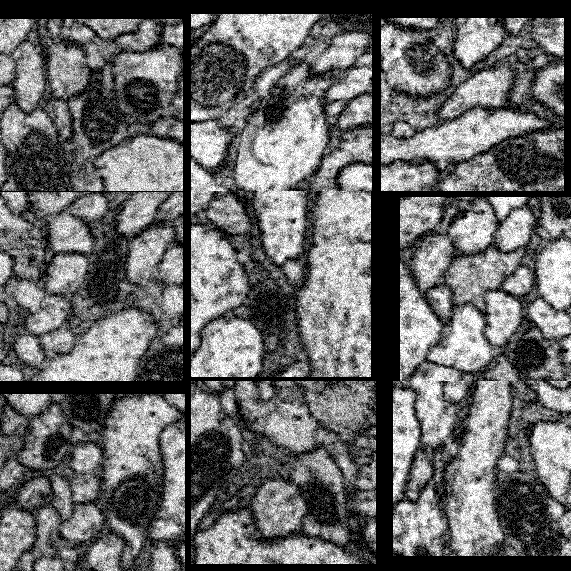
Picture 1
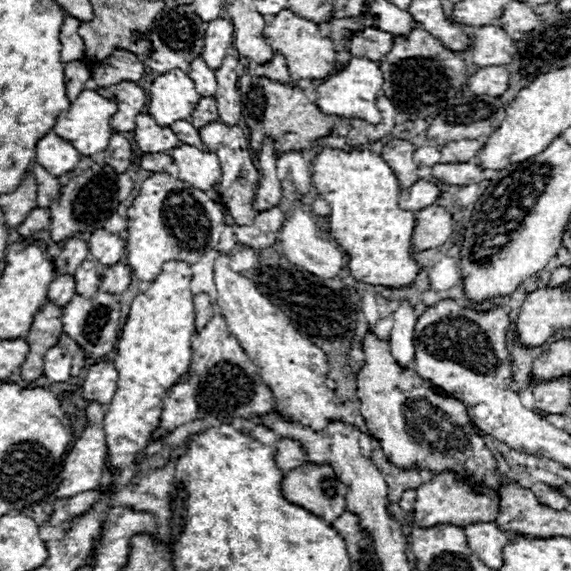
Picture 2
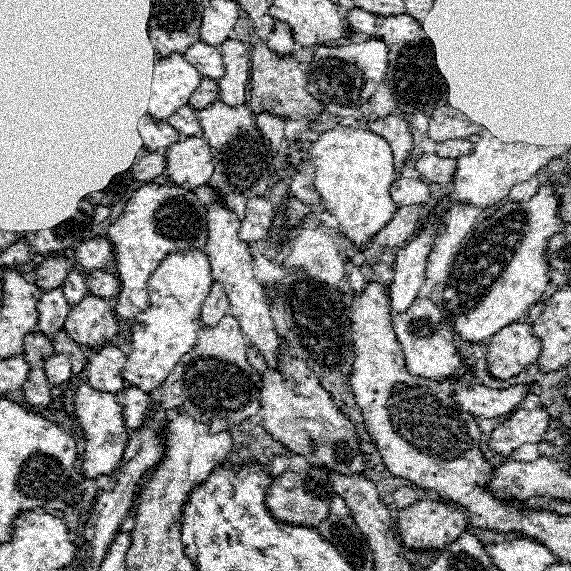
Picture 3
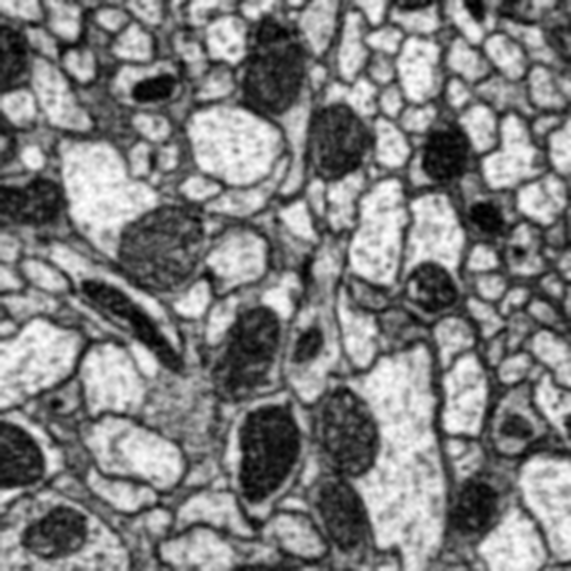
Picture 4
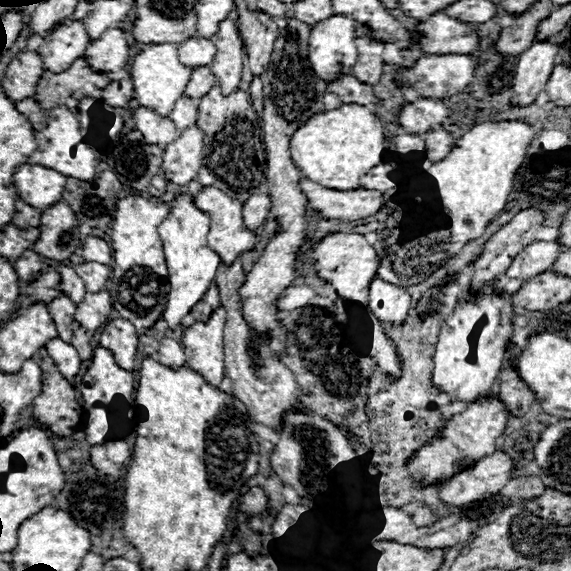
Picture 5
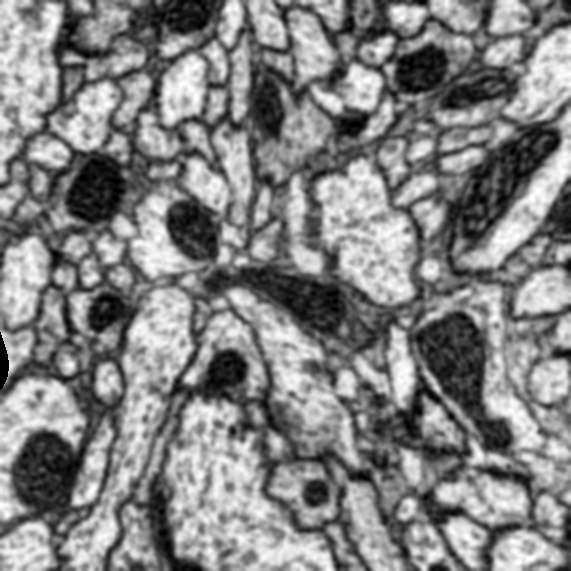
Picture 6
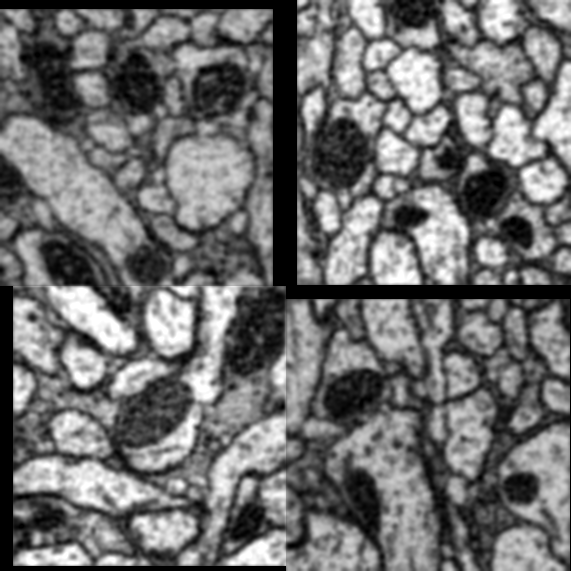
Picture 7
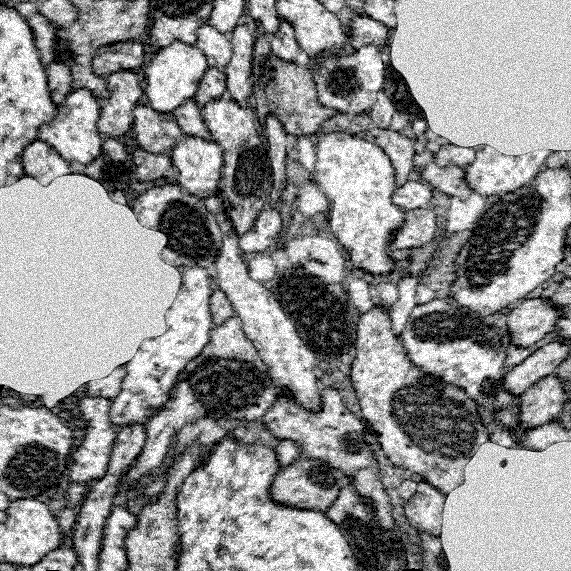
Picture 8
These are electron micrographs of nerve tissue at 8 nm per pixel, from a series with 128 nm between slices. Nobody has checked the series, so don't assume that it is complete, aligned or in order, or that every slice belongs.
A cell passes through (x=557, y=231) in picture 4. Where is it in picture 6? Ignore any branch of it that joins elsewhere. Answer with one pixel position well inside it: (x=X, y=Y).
(x=42, y=181)

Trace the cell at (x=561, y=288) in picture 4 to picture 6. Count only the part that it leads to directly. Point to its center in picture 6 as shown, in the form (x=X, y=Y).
(x=31, y=208)

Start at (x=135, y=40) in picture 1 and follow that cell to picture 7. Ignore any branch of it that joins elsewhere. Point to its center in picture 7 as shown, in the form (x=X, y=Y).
(x=203, y=27)

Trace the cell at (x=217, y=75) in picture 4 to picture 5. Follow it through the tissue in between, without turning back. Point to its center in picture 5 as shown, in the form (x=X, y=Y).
(x=349, y=90)

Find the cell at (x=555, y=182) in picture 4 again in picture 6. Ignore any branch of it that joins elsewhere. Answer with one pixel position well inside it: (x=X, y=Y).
(x=53, y=155)

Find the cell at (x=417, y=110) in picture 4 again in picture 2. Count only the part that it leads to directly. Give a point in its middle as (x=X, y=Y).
(x=150, y=138)

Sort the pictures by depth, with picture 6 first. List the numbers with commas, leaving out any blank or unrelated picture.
6, 2, 8, 3, 7, 1, 5, 4

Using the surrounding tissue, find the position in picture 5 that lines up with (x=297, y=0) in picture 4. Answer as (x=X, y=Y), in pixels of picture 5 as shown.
(x=271, y=1)

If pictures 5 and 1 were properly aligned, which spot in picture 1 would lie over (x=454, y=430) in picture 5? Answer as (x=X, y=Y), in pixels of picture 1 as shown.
(x=440, y=61)

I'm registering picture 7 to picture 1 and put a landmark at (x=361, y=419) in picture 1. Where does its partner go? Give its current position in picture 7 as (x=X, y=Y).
(x=217, y=421)

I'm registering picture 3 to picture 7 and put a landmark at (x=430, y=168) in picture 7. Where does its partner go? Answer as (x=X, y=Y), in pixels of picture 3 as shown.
(x=151, y=169)

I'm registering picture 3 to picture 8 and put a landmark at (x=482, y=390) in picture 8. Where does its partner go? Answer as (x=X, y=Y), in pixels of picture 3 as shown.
(x=478, y=403)

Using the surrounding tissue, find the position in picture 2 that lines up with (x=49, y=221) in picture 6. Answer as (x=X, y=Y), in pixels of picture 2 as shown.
(x=55, y=224)

